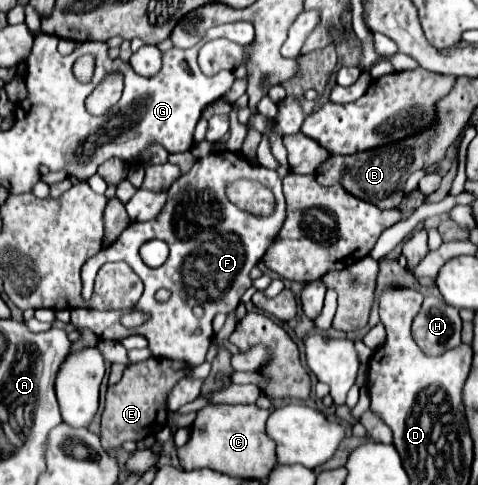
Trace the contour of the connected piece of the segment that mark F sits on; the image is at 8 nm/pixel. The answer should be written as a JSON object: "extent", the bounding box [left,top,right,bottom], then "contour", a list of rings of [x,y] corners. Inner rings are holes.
{"extent":[72,150,286,366],"contour":[[[220,150],[202,160],[196,160],[190,172],[180,176],[168,188],[168,200],[160,214],[148,222],[132,222],[116,242],[112,242],[106,250],[100,250],[94,258],[90,258],[82,266],[82,298],[92,298],[92,282],[102,264],[112,260],[124,260],[128,266],[140,274],[144,282],[144,294],[134,306],[134,310],[150,312],[152,318],[140,328],[124,328],[118,318],[124,310],[94,310],[94,308],[74,308],[72,326],[76,330],[88,328],[102,340],[124,340],[132,334],[146,336],[150,342],[150,350],[156,358],[170,360],[186,360],[194,366],[202,364],[208,352],[208,346],[214,338],[212,318],[218,312],[232,312],[242,294],[252,286],[250,270],[260,262],[268,246],[274,242],[282,222],[286,218],[286,204],[282,196],[282,182],[274,170],[264,166],[250,166],[242,156]],[[236,178],[256,178],[264,186],[268,186],[276,198],[276,208],[268,218],[250,216],[248,212],[240,212],[226,196],[226,186]],[[152,238],[164,240],[170,246],[170,256],[166,264],[160,268],[148,268],[140,258],[140,246]],[[158,288],[170,290],[168,302],[156,302],[154,292]],[[194,306],[204,308],[204,316],[194,316]]]}

